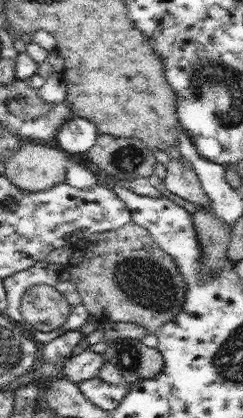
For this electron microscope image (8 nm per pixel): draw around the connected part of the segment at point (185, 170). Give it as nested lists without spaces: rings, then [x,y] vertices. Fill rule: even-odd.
[[[186,158],[170,160],[167,166],[165,188],[179,198],[192,202],[197,208],[211,208],[210,199],[202,189],[202,184],[194,168]]]

